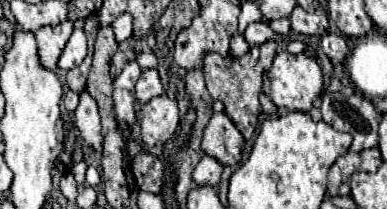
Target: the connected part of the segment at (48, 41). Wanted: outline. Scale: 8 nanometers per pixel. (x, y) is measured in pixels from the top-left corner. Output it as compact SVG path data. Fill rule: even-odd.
M64 22L60 26L44 26L36 30L36 42L38 42L38 58L42 60L44 68L56 70L58 56L62 54L62 48L66 46L68 38L72 34L72 22Z

